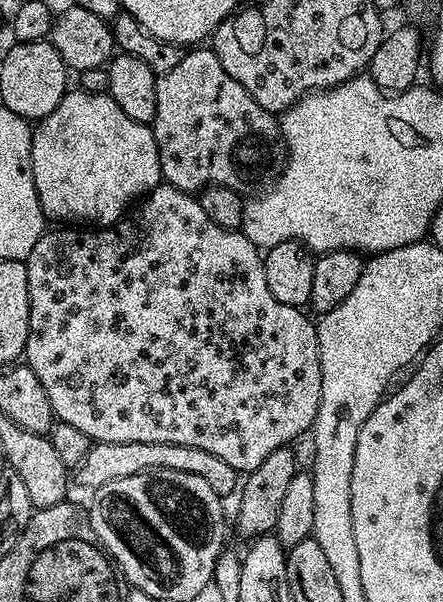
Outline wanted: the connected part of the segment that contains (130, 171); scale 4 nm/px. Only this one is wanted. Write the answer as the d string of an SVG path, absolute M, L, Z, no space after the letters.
M80 90L66 91L65 98L51 110L43 119L36 121L36 129L33 133L33 177L35 178L35 190L39 194L41 208L46 217L53 222L81 222L77 220L90 220L93 226L108 226L121 219L127 209L134 202L140 201L142 197L153 191L158 184L162 183L161 167L159 166L159 150L153 140L153 129L147 124L137 124L135 118L127 118L123 110L111 98L107 98L103 92L82 92Z

